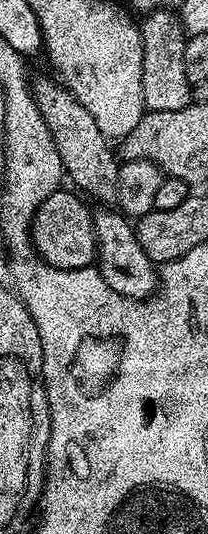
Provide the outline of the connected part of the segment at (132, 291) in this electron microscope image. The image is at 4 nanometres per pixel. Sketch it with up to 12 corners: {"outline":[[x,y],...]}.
{"outline":[[96,208],[98,271],[135,300],[157,291],[157,265],[133,221]]}

